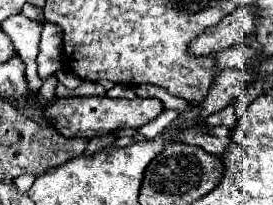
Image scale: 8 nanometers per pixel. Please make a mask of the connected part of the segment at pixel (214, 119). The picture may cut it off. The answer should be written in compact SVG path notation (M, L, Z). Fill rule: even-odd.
M229 103L225 109L221 109L215 115L209 115L207 119L197 119L201 123L209 123L209 125L227 125L231 131L235 131L237 127L237 115L235 115L235 105Z

